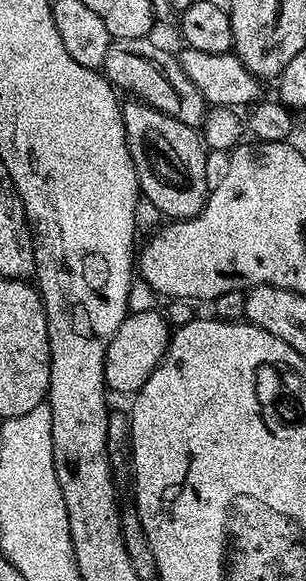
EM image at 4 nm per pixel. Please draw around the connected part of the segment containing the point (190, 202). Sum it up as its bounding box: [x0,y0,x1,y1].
[122,100,208,220]

